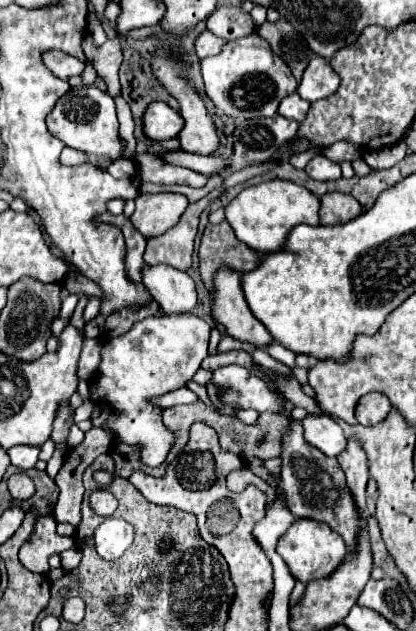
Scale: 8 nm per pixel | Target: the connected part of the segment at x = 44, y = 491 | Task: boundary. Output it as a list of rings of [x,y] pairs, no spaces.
[[[36,469],[26,471],[28,477],[34,479],[36,483],[36,493],[28,501],[18,501],[18,505],[30,505],[30,507],[40,507],[40,515],[48,515],[52,511],[52,505],[56,503],[56,485],[46,473],[38,473]]]

